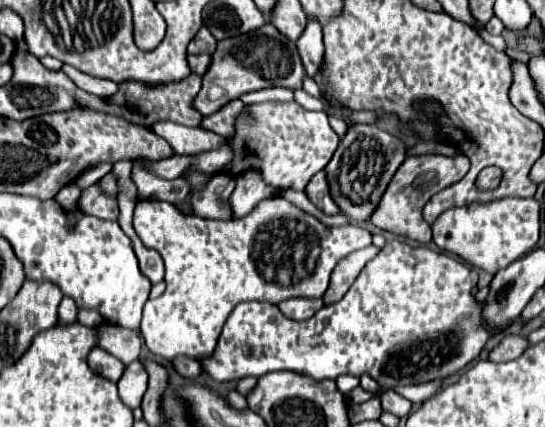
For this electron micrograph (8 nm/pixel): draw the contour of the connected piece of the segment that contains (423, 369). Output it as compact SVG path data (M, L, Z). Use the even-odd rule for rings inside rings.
M389 241L379 253L375 259L371 259L365 269L361 271L361 275L357 277L357 281L353 283L353 287L347 291L347 295L337 301L337 303L331 303L331 305L325 305L321 307L311 319L305 319L305 321L293 321L293 319L287 319L285 315L281 315L281 311L277 309L277 305L269 305L269 303L257 303L257 301L251 301L251 303L241 303L237 305L237 309L233 309L221 337L219 337L219 343L217 343L217 349L213 351L213 355L207 355L207 357L201 357L199 363L203 367L205 373L209 373L211 379L215 381L239 381L243 377L261 377L265 373L271 373L271 371L293 371L293 373L301 373L301 375L307 375L315 381L323 381L323 379L337 379L339 375L343 373L349 373L349 375L355 375L359 377L361 373L369 373L383 389L391 389L393 385L411 385L411 383L419 383L419 381L431 381L431 379L437 379L437 377L451 377L453 373L457 373L461 367L465 367L467 363L471 363L479 353L481 349L485 347L485 343L489 341L485 337L485 333L481 333L481 329L477 329L477 321L473 321L473 313L477 313L477 303L472 289L477 286L477 272L469 267L463 267L463 263L459 263L457 259L453 259L451 255L447 253L437 253L437 251L431 251L427 247L411 247L407 243L401 243L401 241Z

